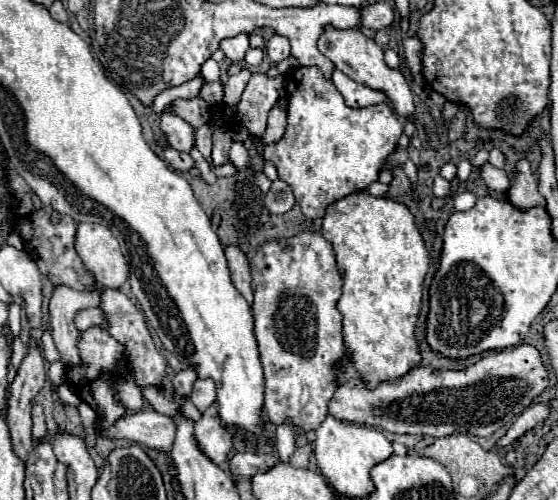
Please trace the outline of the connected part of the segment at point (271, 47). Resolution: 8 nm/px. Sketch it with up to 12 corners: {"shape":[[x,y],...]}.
{"shape":[[282,35],[266,43],[272,63],[290,57],[290,43]]}

